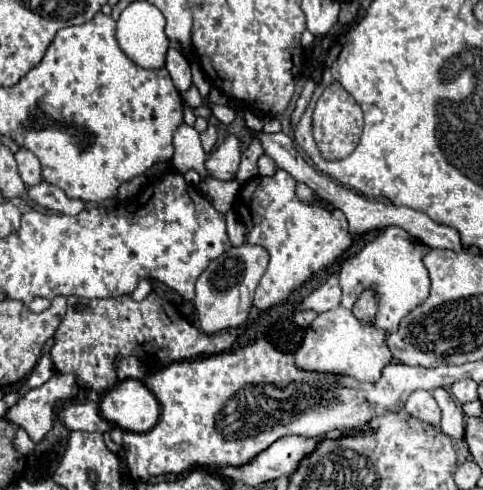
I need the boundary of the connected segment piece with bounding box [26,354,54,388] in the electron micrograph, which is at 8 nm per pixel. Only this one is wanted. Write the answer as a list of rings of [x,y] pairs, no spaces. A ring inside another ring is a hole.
[[[44,354],[44,356],[40,358],[40,362],[36,364],[36,368],[32,370],[32,374],[28,376],[28,380],[26,380],[26,386],[28,386],[28,388],[42,386],[42,384],[44,384],[44,382],[48,382],[52,376],[54,376],[52,358],[50,358],[48,354]]]

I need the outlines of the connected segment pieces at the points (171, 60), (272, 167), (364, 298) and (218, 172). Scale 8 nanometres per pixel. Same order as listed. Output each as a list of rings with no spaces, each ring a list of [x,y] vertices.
[[[170,46],[168,50],[168,58],[166,58],[166,70],[172,76],[174,86],[180,92],[186,92],[192,86],[192,74],[190,74],[190,64],[188,60],[182,56],[180,50],[176,50],[174,46]]]
[[[262,154],[258,158],[258,172],[260,172],[260,176],[272,176],[276,172],[276,164],[272,162],[272,158]]]
[[[366,290],[366,292],[358,298],[358,302],[354,304],[354,314],[356,314],[356,318],[362,320],[362,322],[372,322],[374,314],[376,314],[376,304],[378,304],[376,294],[374,294],[372,290]]]
[[[228,136],[220,146],[216,148],[208,160],[206,160],[206,170],[212,178],[218,180],[234,180],[236,172],[238,172],[238,164],[240,164],[240,146],[238,146],[238,138],[236,136]]]

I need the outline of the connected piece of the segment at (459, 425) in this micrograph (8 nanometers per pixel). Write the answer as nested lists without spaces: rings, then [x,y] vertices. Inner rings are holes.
[[[444,388],[434,390],[434,398],[442,410],[442,432],[454,440],[460,440],[464,434],[464,412],[462,406],[452,398],[452,394]]]

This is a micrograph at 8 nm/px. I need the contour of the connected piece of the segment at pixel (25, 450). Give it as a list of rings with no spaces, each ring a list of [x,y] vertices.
[[[18,428],[16,436],[14,436],[14,448],[16,448],[20,454],[24,454],[24,456],[28,456],[28,454],[34,450],[34,442],[28,438],[28,434],[26,434],[24,428]]]

